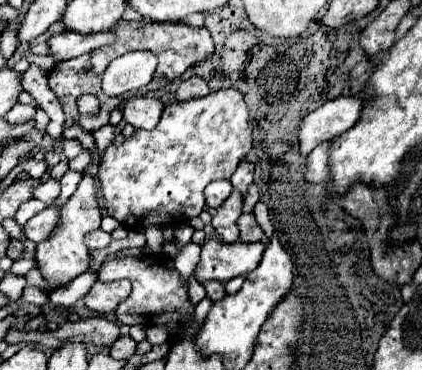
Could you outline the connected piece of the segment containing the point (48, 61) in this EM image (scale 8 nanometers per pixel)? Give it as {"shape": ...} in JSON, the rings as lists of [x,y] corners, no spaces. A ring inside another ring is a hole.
{"shape":[[[25,52],[23,57],[26,58],[30,63],[35,63],[39,65],[43,71],[44,76],[47,78],[52,67],[56,65],[56,61],[51,56],[36,55],[33,53]]]}

